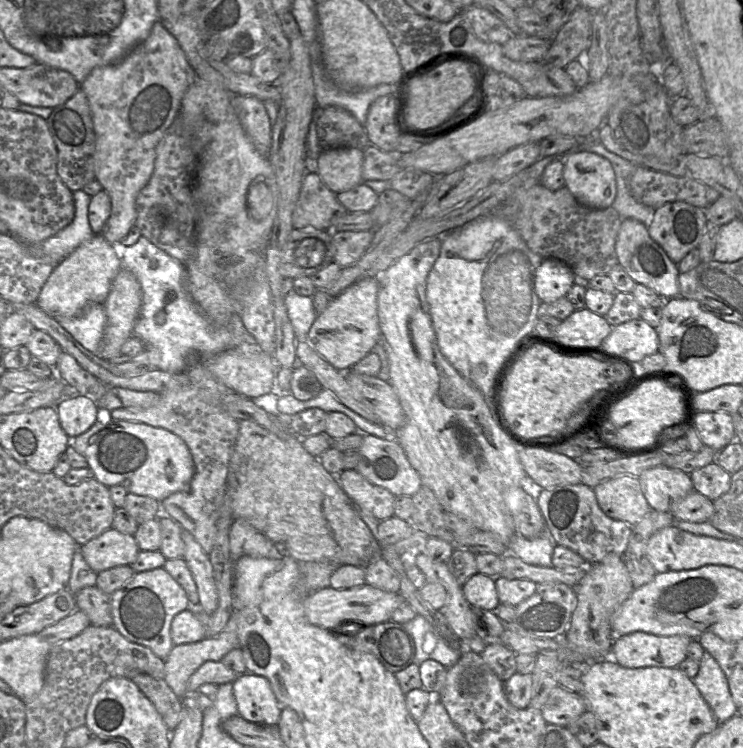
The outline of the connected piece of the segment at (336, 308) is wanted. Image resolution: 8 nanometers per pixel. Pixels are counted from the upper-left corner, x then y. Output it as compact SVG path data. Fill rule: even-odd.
M365 276L332 298L327 308L313 322L307 342L336 369L348 371L380 342L378 291L377 277Z

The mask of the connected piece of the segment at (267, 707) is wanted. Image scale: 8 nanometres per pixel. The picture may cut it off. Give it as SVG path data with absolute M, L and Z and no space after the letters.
M246 671L233 682L233 693L241 717L260 725L278 725L282 705L266 677Z

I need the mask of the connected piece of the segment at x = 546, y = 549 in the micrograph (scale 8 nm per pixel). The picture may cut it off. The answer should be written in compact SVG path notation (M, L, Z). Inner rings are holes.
M545 527L539 536L532 539L514 534L508 543L508 553L514 554L531 565L552 567L552 553L555 545L550 532Z

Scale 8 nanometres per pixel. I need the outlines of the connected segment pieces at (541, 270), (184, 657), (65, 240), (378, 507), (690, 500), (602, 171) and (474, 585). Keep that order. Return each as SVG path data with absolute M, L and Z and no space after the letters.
M544 258L534 276L535 292L543 303L550 303L567 295L578 279L563 261Z
M232 613L222 632L203 640L174 645L164 660L164 680L179 698L188 693L188 681L192 674L207 661L222 661L232 649L239 647L236 616Z
M80 189L73 192L73 200L75 215L68 226L41 243L23 244L32 256L59 264L94 235L88 220L91 197Z
M355 469L343 470L336 477L355 506L367 510L379 521L394 516L395 496L387 489L369 482Z
M692 491L687 496L675 501L669 511L674 519L701 523L709 521L714 513L713 501Z
M584 150L564 156L564 186L573 197L587 208L610 207L616 196L616 177L609 160Z
M477 572L462 585L462 591L472 608L493 611L499 605L495 578Z

